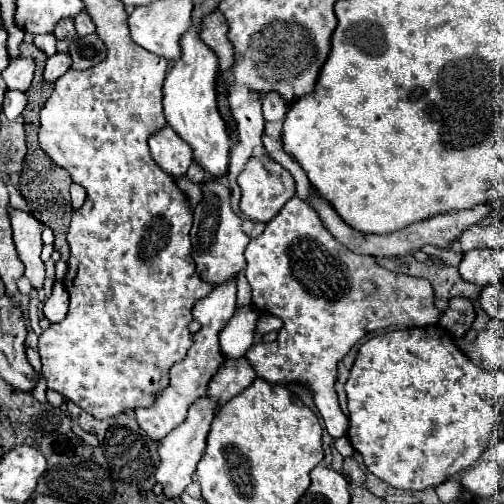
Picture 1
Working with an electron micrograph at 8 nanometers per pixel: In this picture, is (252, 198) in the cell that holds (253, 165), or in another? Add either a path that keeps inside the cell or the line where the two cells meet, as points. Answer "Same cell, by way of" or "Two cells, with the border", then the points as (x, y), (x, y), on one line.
Same cell, by way of (251, 182)

